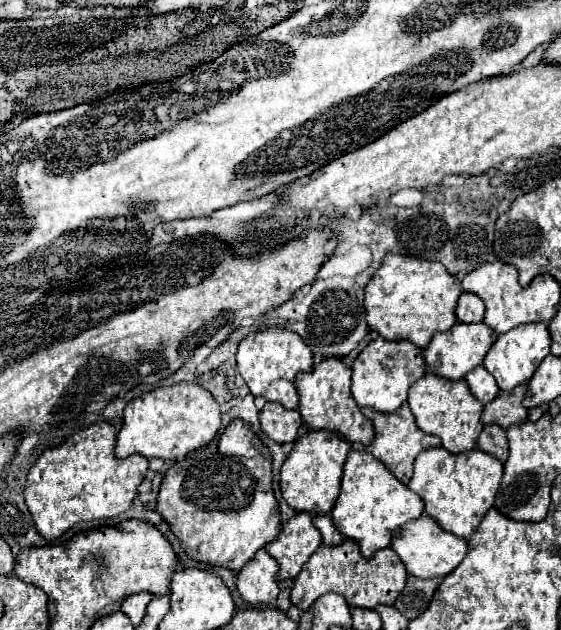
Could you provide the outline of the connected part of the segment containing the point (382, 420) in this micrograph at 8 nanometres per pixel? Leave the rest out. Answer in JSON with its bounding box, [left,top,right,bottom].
[354,403,440,485]

